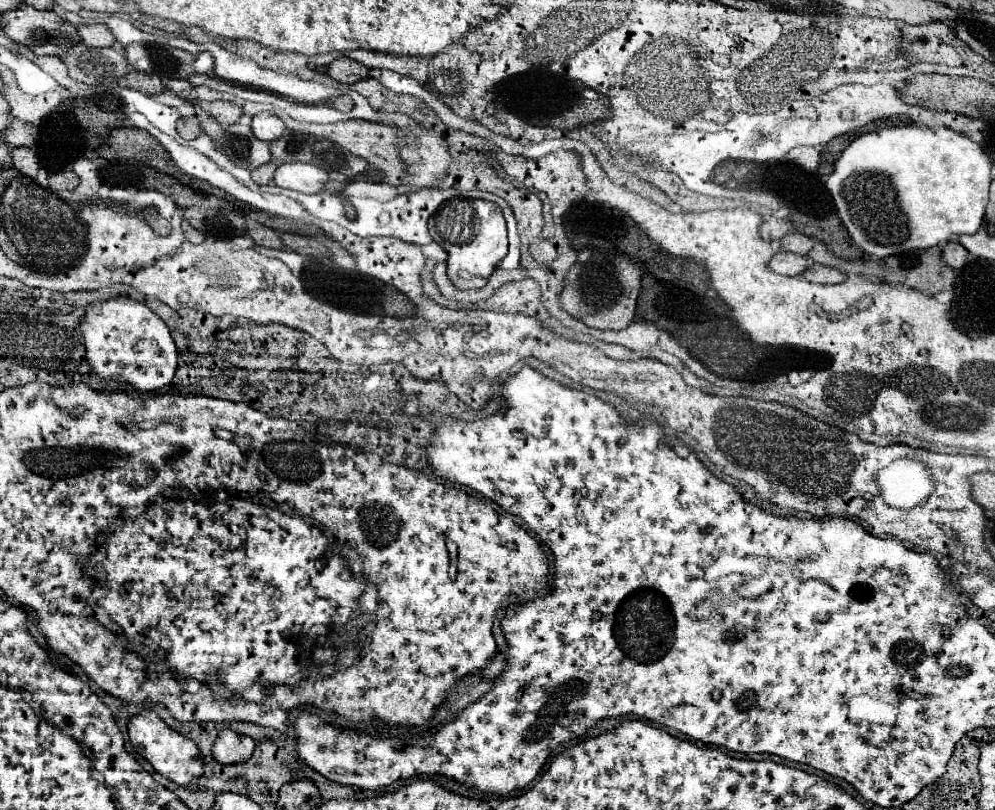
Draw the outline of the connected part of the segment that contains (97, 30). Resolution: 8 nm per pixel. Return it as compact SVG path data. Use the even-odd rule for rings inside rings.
M103 23L83 25L83 27L77 27L77 31L81 37L81 43L85 43L87 47L111 47L115 43L113 33Z

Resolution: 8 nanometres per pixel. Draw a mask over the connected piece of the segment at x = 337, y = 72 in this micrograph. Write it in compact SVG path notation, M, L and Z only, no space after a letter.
M339 57L339 59L333 59L329 65L327 65L327 75L339 83L357 83L361 79L367 79L369 75L369 69L353 59L347 59L347 57Z

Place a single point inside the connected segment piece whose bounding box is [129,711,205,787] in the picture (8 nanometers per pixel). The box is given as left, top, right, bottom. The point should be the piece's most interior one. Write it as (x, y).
(174, 756)

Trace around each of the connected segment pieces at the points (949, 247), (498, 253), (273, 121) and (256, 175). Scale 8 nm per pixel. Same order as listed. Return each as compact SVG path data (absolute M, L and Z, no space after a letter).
M951 241L951 243L947 243L947 245L943 247L941 257L943 257L943 261L945 261L949 267L961 269L961 267L965 265L965 261L967 261L967 251L965 251L959 243Z
M449 199L429 219L429 235L447 251L447 275L451 283L465 289L481 289L487 285L493 269L507 255L507 227L497 205L483 199Z
M265 111L253 117L251 129L255 137L259 137L261 141L273 141L285 133L285 123L277 115L271 115L269 111Z
M271 161L271 163L265 163L263 167L251 171L251 179L253 179L255 183L259 183L259 185L267 185L267 183L271 183L275 169L277 169L277 165L275 165L273 161Z

